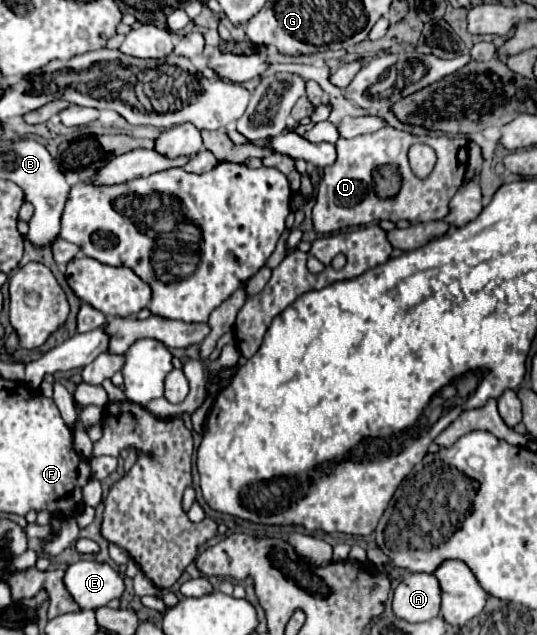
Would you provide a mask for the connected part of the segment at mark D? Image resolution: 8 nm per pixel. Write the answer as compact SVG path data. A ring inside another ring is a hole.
M383 127L369 135L357 135L353 139L339 139L337 161L323 169L323 177L317 185L317 197L313 207L313 225L317 233L333 233L345 227L359 227L377 221L435 221L445 219L449 215L449 199L455 195L459 185L467 173L467 137L449 137L449 135L423 135L415 137L407 131L399 131L393 127ZM413 143L427 143L437 153L437 165L427 179L417 179L407 161L407 151ZM377 165L397 165L401 169L401 177L405 177L405 185L401 185L401 193L397 197L389 197L389 201L381 201L369 185L373 185L373 169Z

